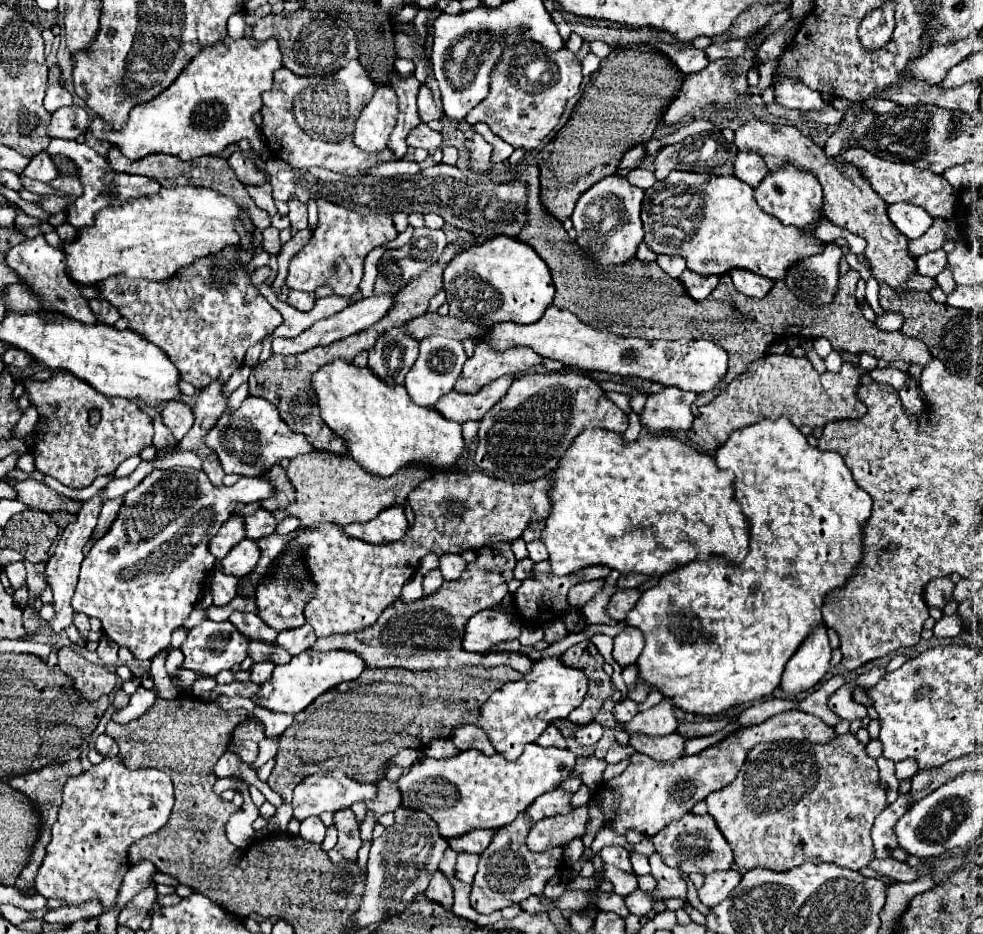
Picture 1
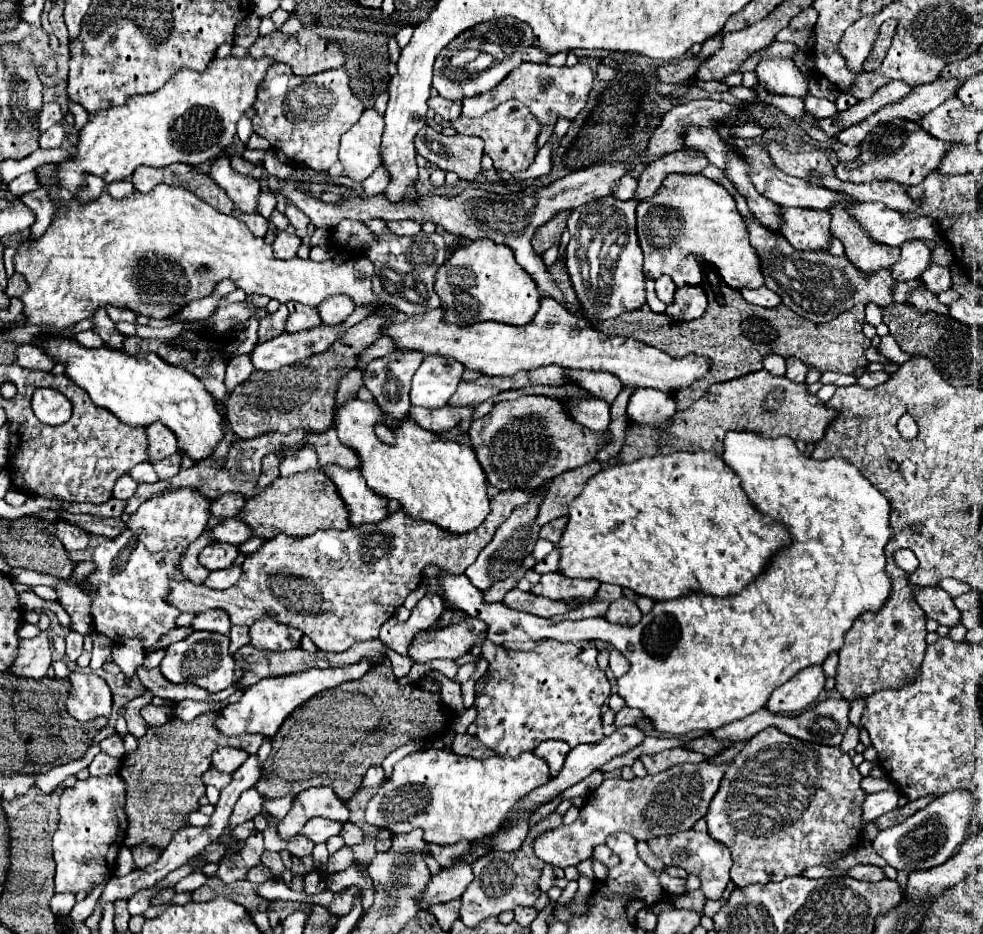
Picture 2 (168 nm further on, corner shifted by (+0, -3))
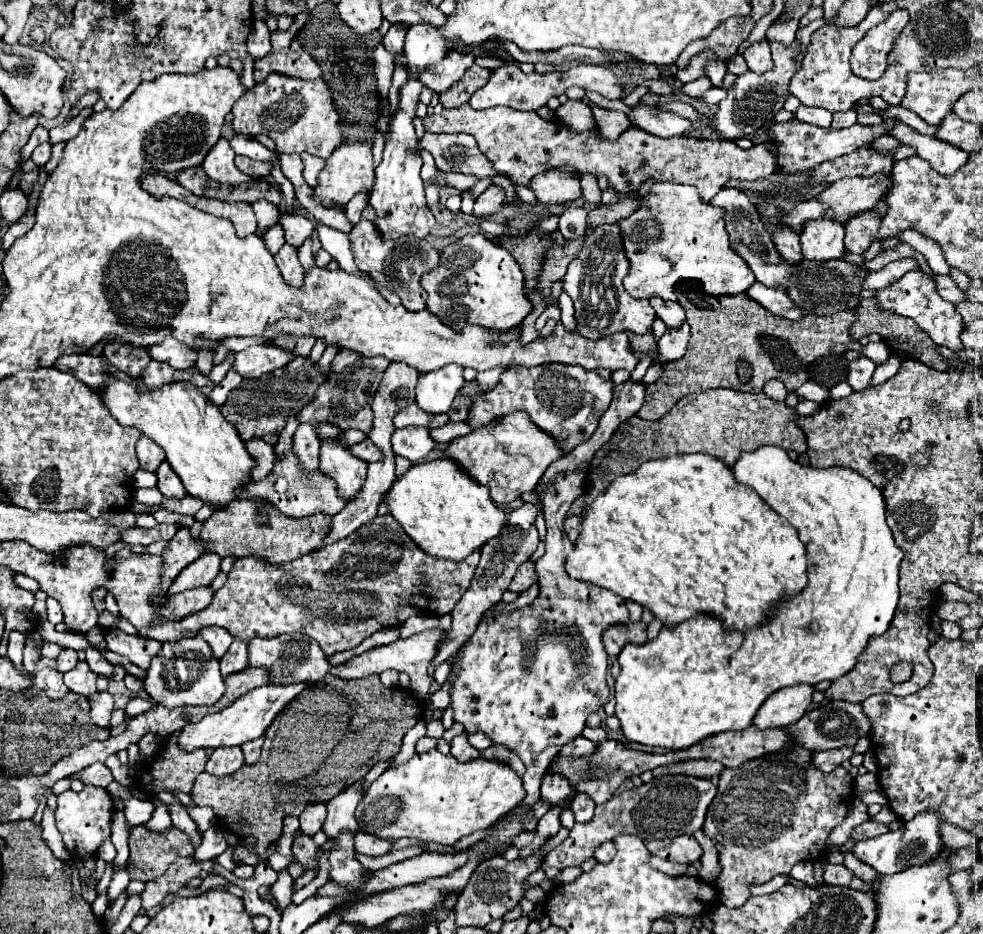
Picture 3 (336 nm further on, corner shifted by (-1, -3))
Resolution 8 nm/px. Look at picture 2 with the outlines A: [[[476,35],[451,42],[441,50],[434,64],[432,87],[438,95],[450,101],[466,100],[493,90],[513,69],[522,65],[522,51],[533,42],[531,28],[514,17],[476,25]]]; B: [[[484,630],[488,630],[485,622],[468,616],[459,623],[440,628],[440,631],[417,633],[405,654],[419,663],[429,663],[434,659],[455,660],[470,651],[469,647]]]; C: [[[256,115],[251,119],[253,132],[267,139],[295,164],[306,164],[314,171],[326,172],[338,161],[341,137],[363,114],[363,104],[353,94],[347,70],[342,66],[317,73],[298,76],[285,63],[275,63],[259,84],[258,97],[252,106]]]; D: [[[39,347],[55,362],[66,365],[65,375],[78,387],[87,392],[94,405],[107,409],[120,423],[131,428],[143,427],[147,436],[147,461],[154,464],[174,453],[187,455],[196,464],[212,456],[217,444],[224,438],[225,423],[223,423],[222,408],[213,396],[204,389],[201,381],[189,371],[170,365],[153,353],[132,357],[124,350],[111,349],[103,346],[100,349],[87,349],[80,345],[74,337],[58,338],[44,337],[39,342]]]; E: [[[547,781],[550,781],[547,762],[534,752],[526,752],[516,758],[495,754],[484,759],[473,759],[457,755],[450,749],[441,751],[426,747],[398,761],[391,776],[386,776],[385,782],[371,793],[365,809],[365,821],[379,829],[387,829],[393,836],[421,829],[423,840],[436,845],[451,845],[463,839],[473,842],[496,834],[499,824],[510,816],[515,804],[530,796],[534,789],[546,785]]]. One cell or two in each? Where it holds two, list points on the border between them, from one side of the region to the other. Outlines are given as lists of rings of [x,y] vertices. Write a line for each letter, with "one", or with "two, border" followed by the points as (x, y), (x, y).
A: one
B: one
C: one
D: two, border (146, 428), (149, 424), (160, 421), (174, 435), (178, 451)
E: one

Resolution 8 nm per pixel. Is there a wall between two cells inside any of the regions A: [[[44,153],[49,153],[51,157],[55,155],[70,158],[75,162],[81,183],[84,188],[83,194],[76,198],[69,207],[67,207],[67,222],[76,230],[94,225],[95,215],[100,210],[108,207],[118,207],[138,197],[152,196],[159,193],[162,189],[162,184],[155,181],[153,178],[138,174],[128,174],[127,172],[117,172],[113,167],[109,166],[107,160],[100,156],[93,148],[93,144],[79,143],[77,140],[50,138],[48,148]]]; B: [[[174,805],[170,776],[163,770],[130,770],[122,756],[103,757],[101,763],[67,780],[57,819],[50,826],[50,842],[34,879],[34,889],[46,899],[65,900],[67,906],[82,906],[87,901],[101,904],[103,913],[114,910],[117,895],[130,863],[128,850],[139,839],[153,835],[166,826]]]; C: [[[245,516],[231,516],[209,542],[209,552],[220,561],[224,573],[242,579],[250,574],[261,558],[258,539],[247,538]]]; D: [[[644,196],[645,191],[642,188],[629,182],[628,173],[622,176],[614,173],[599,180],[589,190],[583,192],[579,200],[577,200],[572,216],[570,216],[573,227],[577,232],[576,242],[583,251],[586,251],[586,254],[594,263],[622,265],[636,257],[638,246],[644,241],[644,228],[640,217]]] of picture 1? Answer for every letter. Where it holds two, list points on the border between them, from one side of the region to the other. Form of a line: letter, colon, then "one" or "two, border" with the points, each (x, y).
A: one
B: one
C: two, border (246, 537), (232, 548), (219, 560)
D: one

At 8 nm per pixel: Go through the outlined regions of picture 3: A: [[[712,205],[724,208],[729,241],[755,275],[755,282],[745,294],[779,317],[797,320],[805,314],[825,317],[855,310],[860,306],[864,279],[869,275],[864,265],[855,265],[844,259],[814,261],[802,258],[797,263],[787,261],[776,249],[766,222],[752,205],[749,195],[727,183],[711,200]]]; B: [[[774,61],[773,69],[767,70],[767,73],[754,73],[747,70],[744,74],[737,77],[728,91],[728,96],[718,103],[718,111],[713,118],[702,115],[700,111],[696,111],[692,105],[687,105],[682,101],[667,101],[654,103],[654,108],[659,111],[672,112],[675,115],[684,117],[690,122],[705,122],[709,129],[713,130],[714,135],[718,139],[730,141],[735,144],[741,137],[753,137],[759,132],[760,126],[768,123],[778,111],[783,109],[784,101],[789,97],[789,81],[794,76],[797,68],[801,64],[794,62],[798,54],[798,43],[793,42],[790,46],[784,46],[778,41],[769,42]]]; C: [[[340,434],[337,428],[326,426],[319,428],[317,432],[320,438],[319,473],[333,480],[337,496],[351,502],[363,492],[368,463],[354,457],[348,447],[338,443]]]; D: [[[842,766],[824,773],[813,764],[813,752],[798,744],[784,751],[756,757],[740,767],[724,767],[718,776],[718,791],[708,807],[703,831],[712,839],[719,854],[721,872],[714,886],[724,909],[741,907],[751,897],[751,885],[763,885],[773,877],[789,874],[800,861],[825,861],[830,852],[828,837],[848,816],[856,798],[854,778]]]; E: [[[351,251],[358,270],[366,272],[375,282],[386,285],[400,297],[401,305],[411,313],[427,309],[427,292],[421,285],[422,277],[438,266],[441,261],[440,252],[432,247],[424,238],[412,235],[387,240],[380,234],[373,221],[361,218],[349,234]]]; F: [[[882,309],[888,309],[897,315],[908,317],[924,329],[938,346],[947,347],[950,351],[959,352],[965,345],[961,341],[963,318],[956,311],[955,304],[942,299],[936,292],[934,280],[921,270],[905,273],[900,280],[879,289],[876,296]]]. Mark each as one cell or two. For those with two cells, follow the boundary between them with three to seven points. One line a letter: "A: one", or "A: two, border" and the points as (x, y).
A: two, border (755, 282), (773, 288), (781, 287), (804, 314)
B: one
C: one
D: one
E: one
F: one

